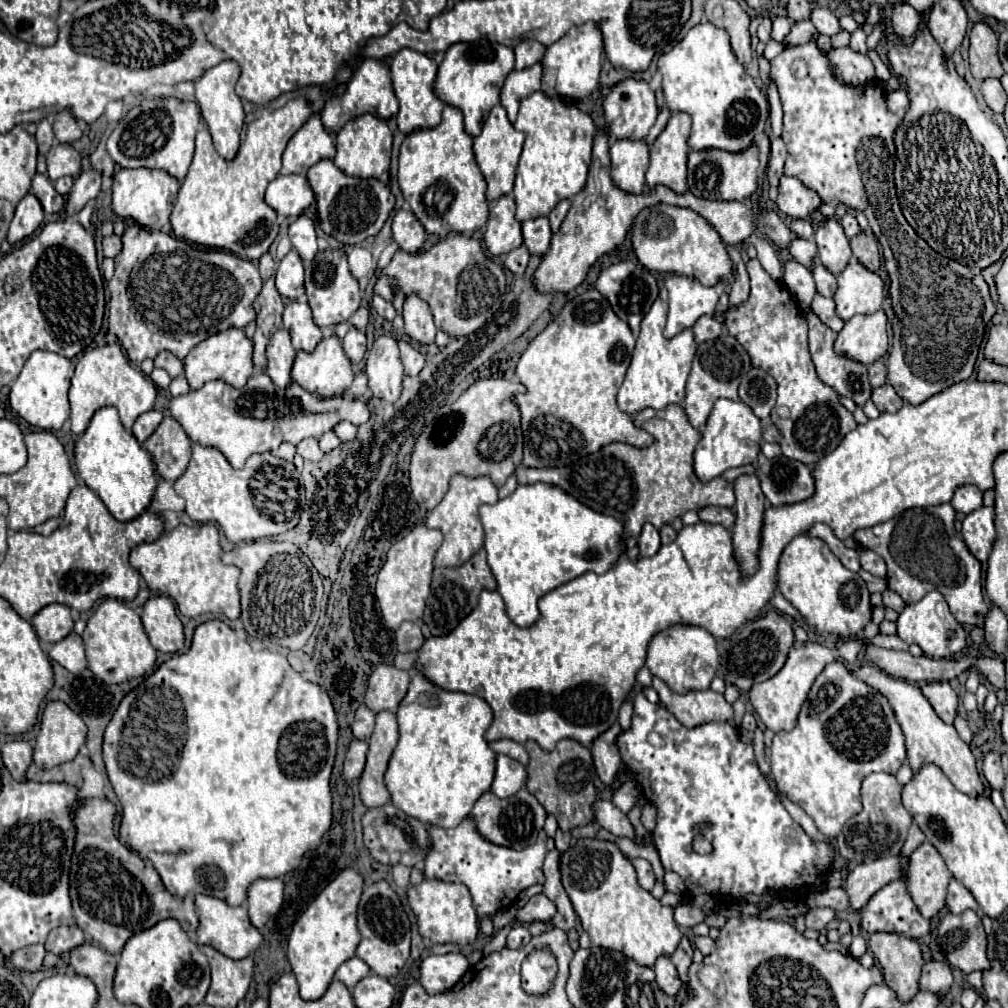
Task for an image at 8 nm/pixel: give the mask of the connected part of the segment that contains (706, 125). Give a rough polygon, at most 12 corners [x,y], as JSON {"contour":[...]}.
{"contour":[[693,26],[659,56],[669,110],[693,150],[739,152],[767,96],[723,28]]}

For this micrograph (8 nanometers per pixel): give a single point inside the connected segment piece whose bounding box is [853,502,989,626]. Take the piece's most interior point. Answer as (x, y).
(922, 551)

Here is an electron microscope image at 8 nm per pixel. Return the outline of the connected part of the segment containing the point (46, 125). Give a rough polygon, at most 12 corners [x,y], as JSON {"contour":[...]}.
{"contour":[[49,118],[37,124],[35,140],[39,152],[47,154],[55,140]]}

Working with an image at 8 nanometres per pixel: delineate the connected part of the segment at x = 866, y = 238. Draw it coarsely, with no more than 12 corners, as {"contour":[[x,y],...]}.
{"contour":[[859,232],[851,238],[853,256],[877,272],[879,244],[875,236]]}

